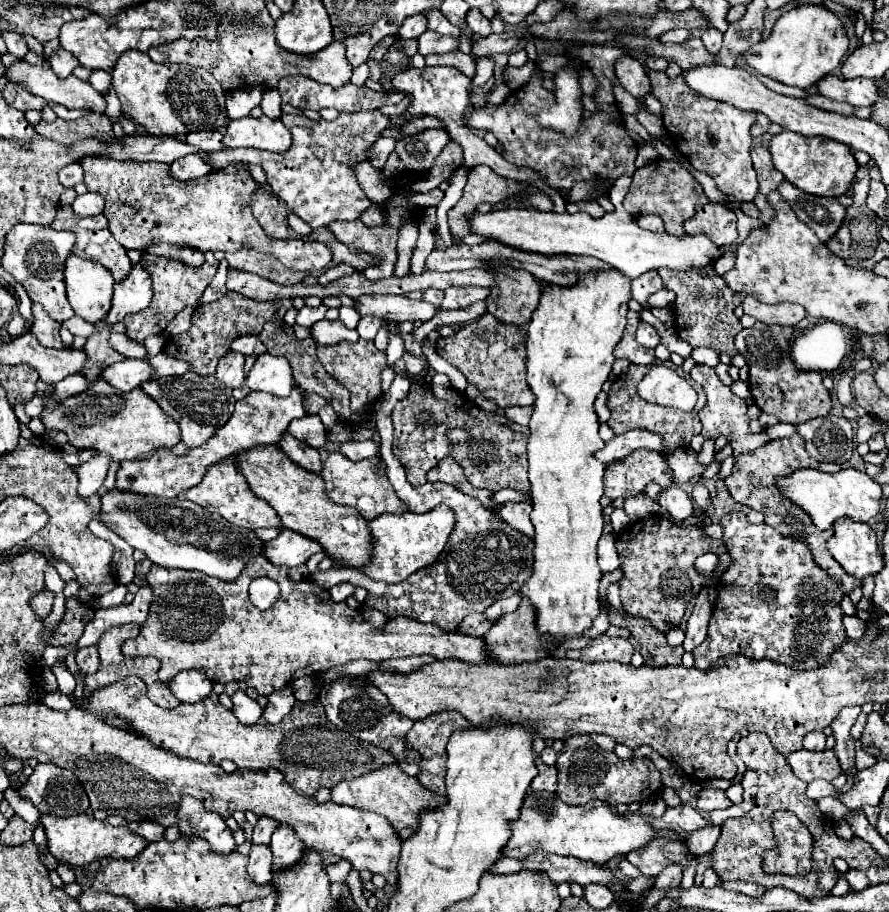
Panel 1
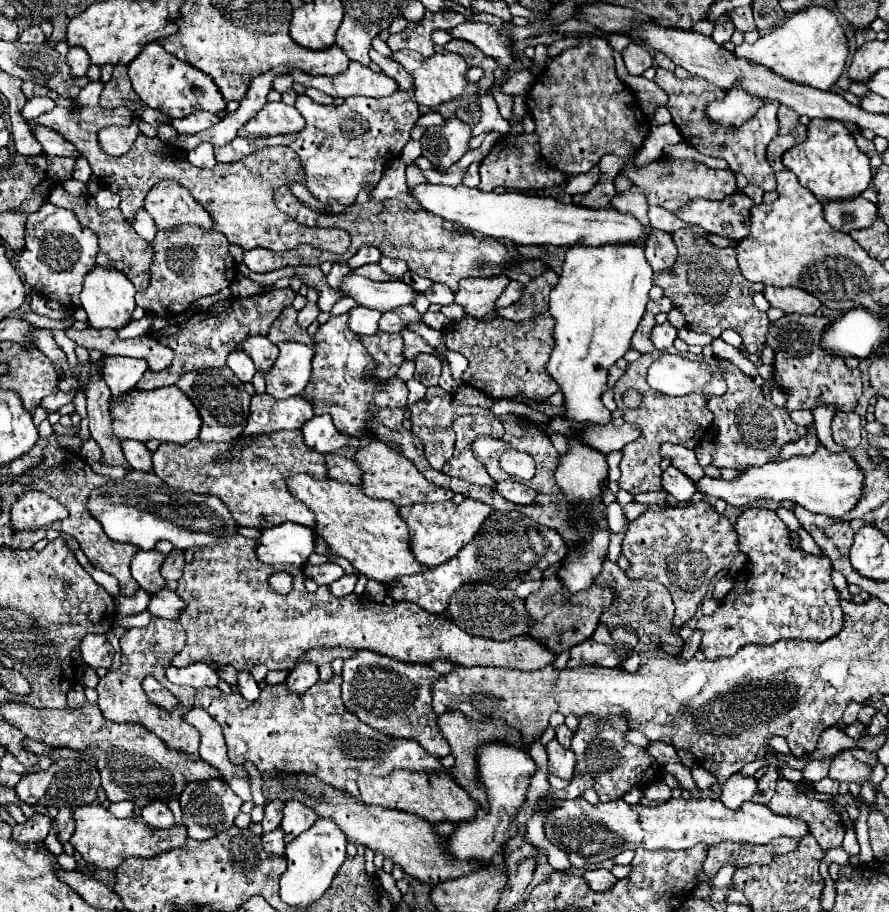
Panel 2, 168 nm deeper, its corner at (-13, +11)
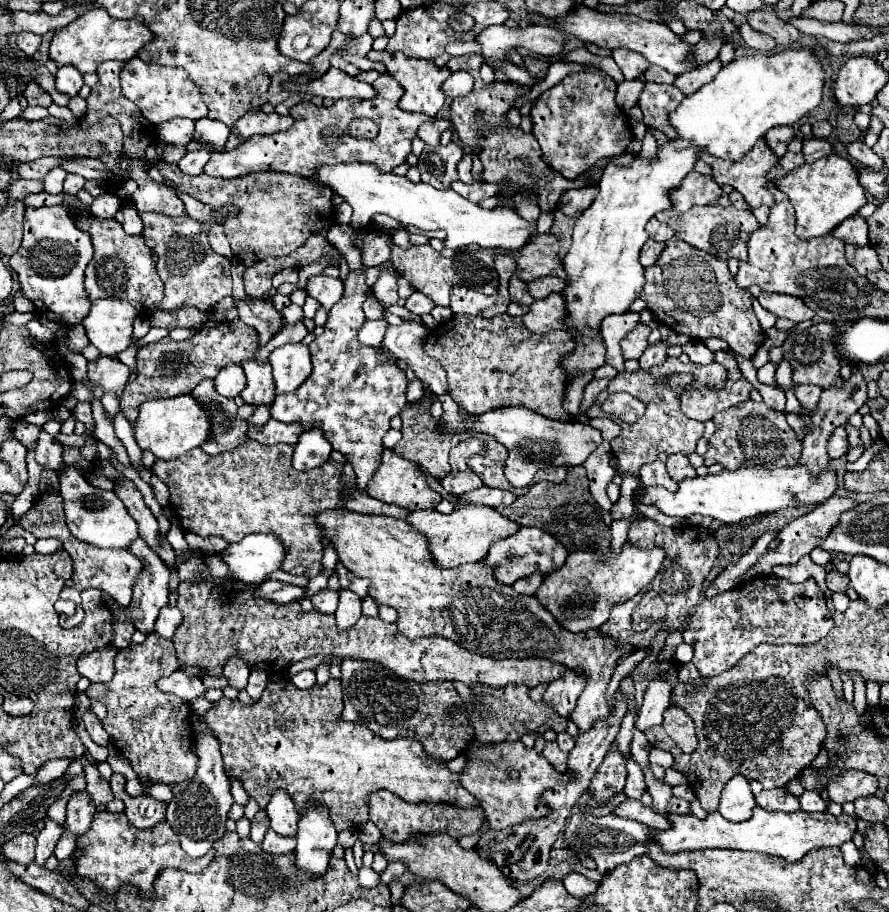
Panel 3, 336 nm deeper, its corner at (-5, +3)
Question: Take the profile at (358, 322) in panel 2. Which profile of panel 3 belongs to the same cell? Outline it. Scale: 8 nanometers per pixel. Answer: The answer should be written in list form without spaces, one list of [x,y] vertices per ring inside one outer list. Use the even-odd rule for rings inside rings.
[[[384,319],[378,321],[366,321],[360,331],[358,331],[358,341],[364,345],[372,345],[372,347],[380,347],[384,333],[386,333],[388,323]]]

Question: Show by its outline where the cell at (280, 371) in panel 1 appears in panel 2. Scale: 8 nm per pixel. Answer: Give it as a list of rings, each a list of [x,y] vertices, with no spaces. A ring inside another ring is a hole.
[[[280,343],[280,355],[272,371],[264,375],[266,393],[274,399],[288,399],[300,395],[310,379],[310,361],[314,351],[302,343]]]

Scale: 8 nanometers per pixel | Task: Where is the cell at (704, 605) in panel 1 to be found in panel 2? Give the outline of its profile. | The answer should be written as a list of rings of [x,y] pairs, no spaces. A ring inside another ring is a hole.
[[[694,629],[692,637],[688,637],[688,639],[686,639],[684,651],[680,653],[680,657],[682,657],[682,659],[692,659],[692,657],[694,657],[694,653],[696,653],[696,649],[698,649],[698,643],[700,643],[700,639],[702,639],[702,633],[704,633],[704,631]]]

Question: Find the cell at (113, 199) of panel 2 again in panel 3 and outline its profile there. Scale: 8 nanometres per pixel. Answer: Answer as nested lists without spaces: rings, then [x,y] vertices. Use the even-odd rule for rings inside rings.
[[[104,193],[100,197],[96,197],[90,205],[90,211],[94,217],[100,217],[100,219],[108,219],[108,217],[114,217],[116,211],[122,207],[122,199],[112,195],[112,193]]]

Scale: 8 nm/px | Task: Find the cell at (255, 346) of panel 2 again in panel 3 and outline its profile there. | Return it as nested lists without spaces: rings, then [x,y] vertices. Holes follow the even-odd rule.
[[[246,361],[242,365],[242,369],[244,369],[246,379],[248,379],[248,385],[240,395],[244,399],[244,403],[254,405],[254,407],[260,407],[260,405],[268,403],[268,407],[270,407],[274,397],[276,397],[276,393],[274,393],[276,385],[274,385],[274,379],[272,379],[270,363]]]

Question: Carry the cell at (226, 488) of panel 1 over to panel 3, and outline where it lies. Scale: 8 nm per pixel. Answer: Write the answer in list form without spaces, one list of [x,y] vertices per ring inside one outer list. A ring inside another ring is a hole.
[[[248,439],[244,445],[220,455],[208,455],[202,449],[192,449],[172,461],[160,459],[154,463],[152,471],[168,485],[170,505],[176,517],[180,517],[182,529],[200,537],[218,535],[226,541],[240,541],[248,533],[274,533],[286,549],[286,561],[280,567],[282,571],[292,575],[306,575],[310,579],[324,571],[324,533],[316,521],[316,515],[320,515],[322,511],[336,509],[340,505],[342,481],[338,481],[338,473],[342,477],[342,471],[336,465],[326,463],[312,471],[296,471],[292,469],[292,445],[280,443],[264,447]]]

